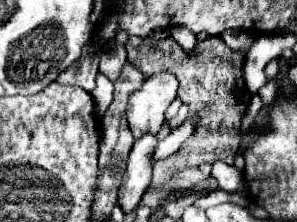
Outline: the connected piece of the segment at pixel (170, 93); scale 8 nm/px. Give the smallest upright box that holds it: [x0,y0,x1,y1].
[126,73,178,139]

